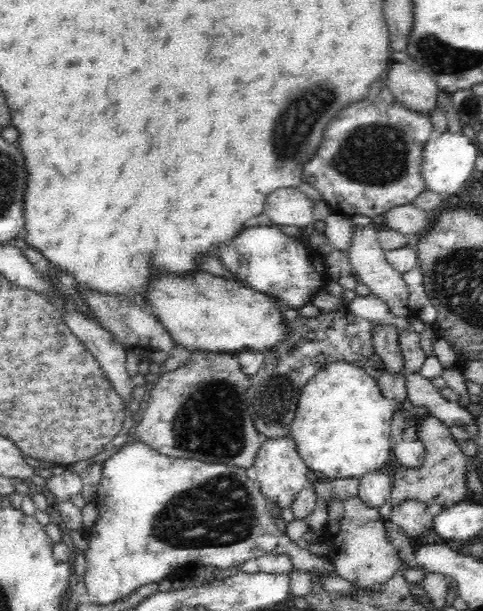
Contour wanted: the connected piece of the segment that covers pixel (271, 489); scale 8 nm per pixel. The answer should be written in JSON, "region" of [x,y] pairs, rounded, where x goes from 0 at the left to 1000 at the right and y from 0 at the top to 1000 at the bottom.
{"region":[[[580,714],[578,717],[551,718],[547,728],[532,741],[524,761],[530,777],[534,777],[532,789],[542,809],[555,815],[559,822],[567,822],[567,825],[580,828],[580,831],[600,830],[605,822],[609,822],[609,815],[613,815],[613,809],[629,802],[629,799],[636,799],[642,792],[638,782],[634,782],[634,776],[638,776],[640,769],[638,763],[634,763],[634,758],[621,751],[615,740],[613,722],[600,717],[600,714]]]}

